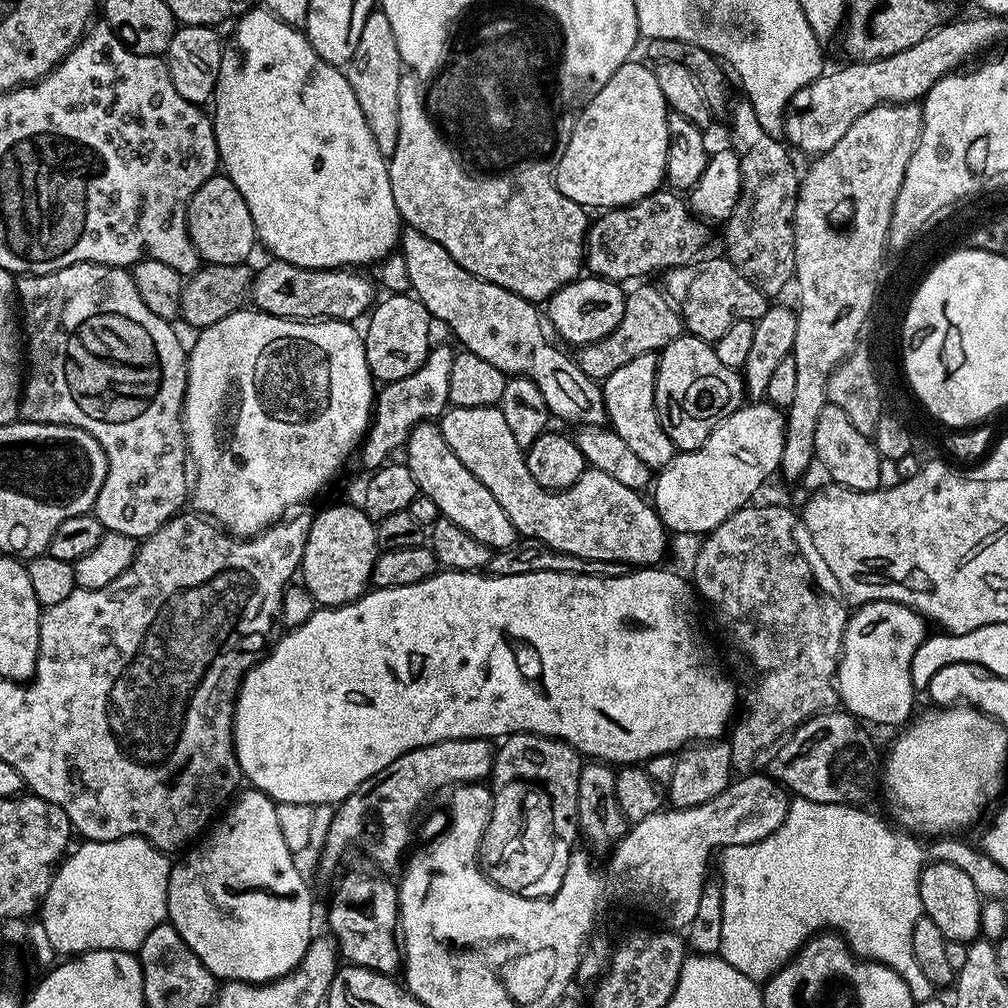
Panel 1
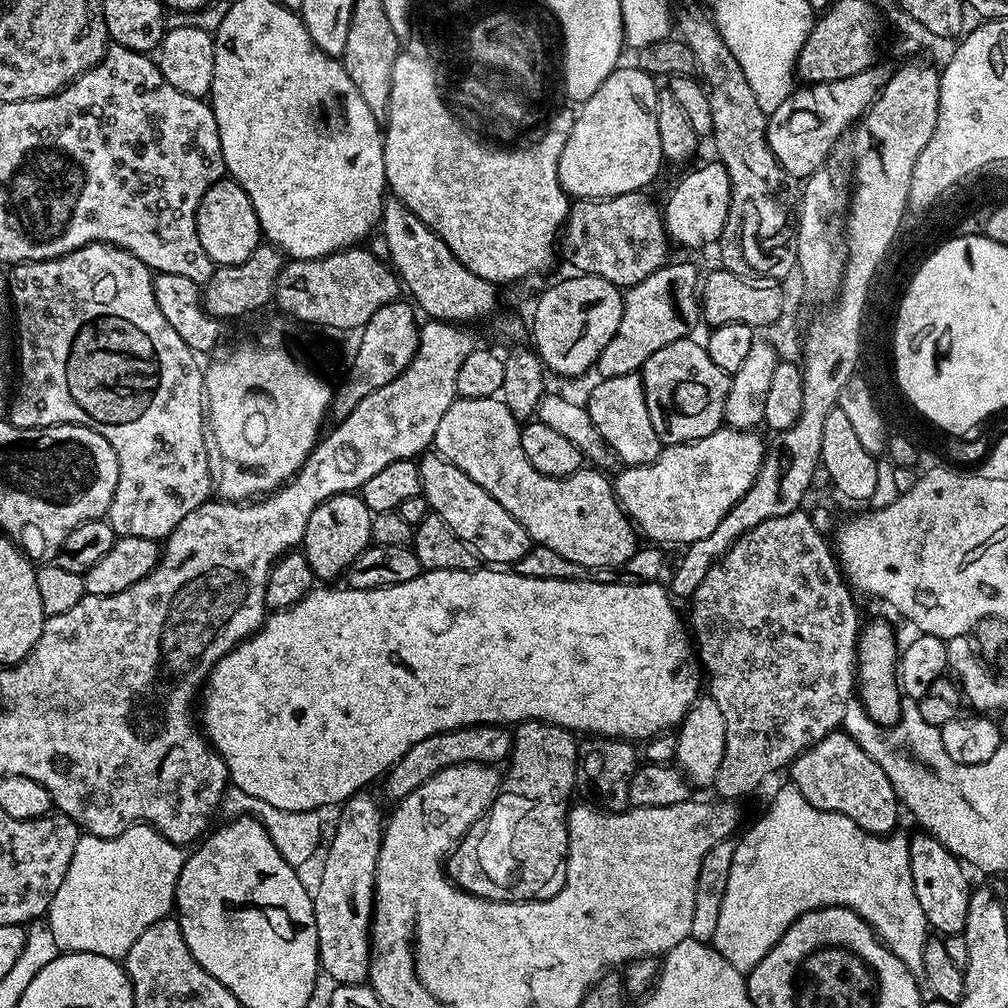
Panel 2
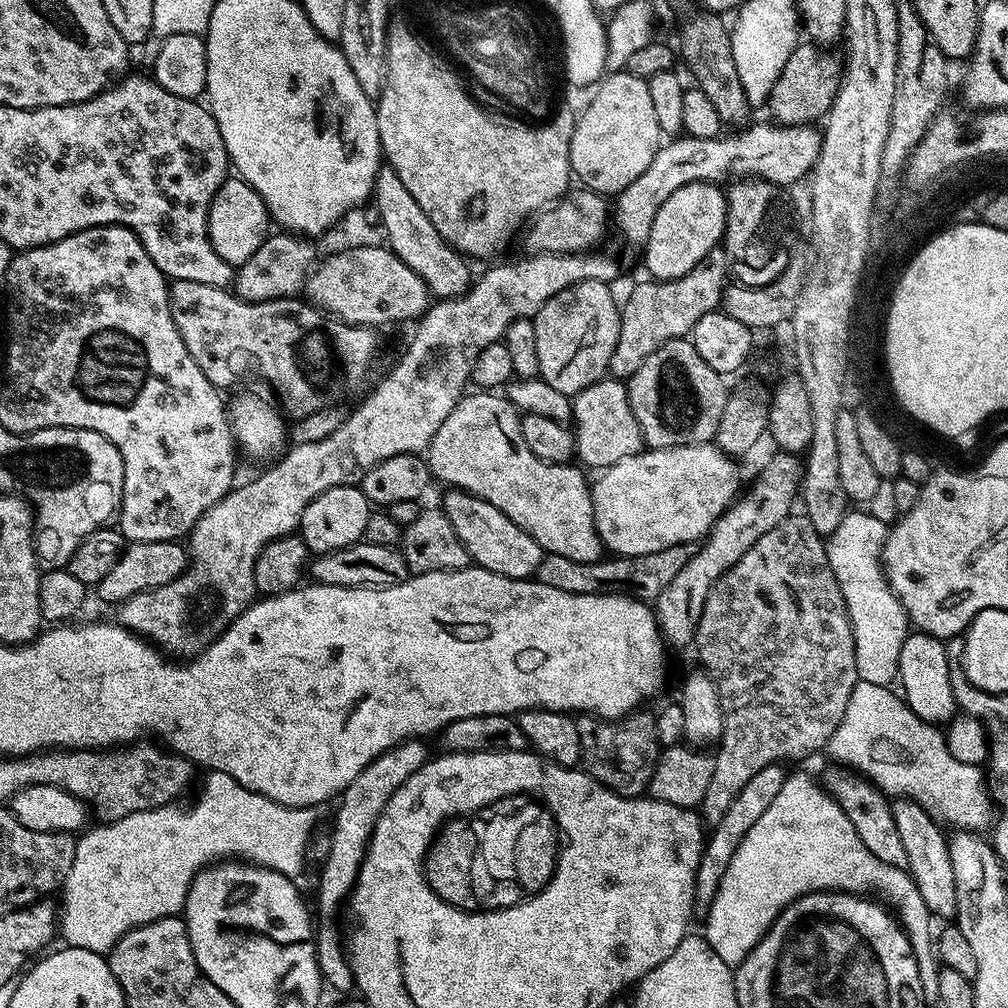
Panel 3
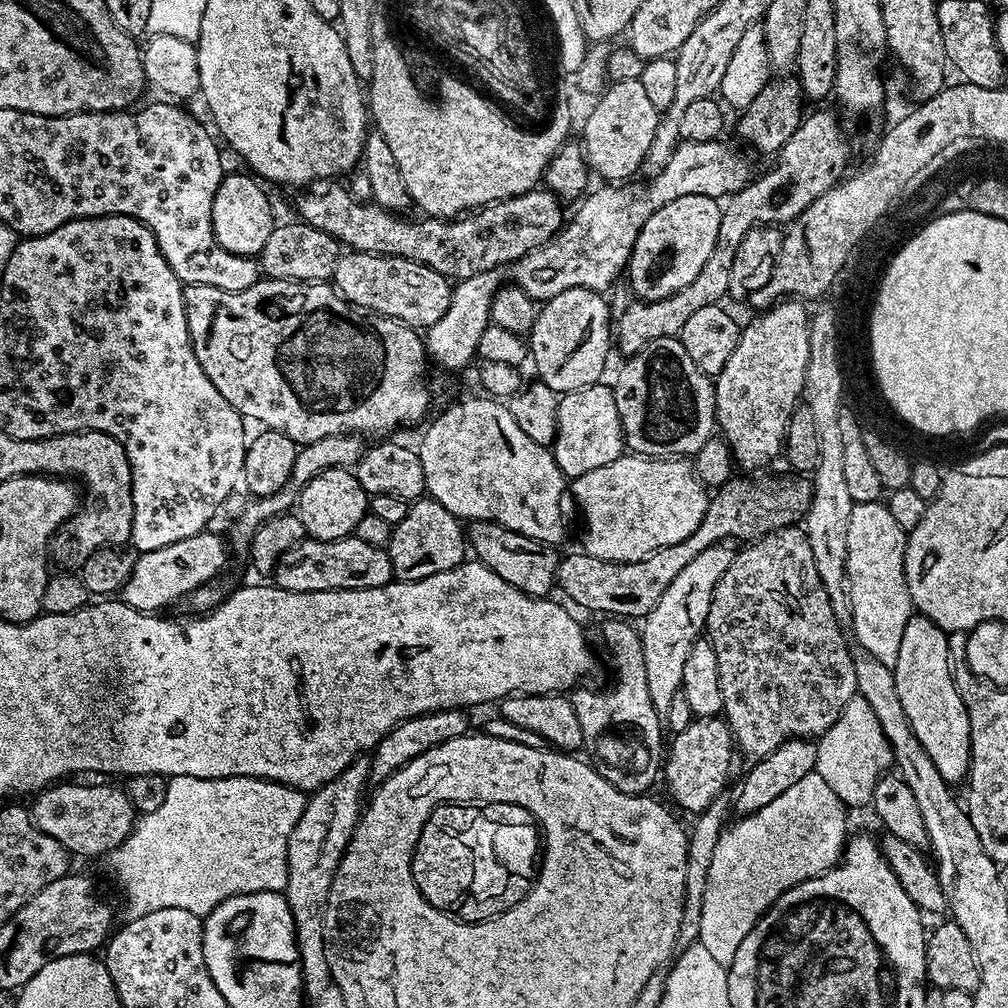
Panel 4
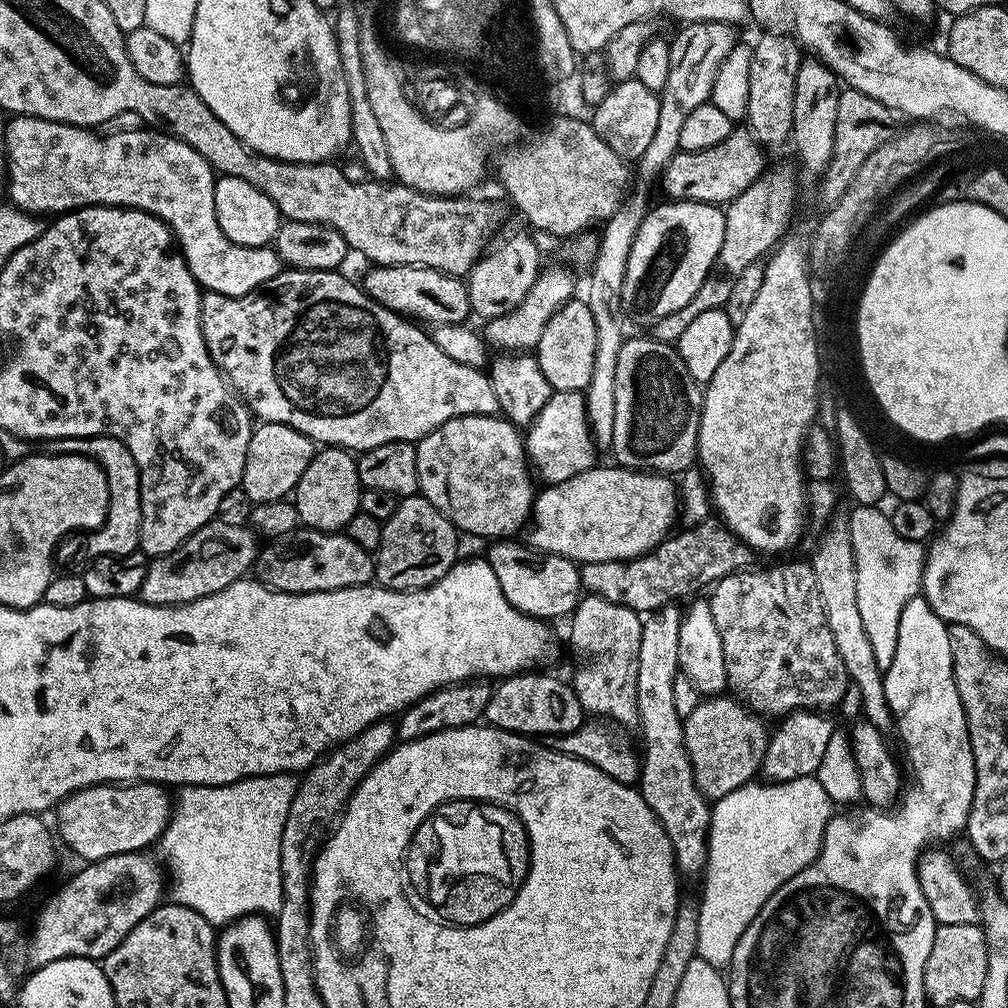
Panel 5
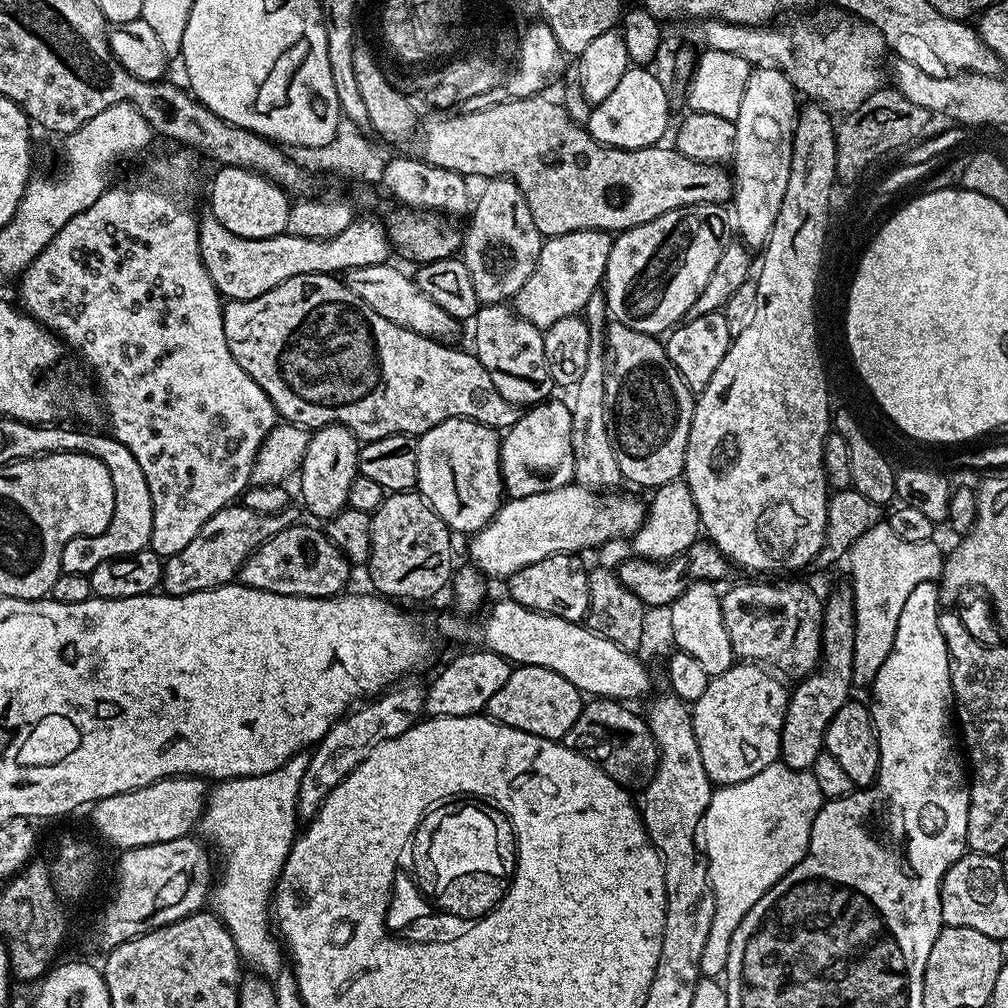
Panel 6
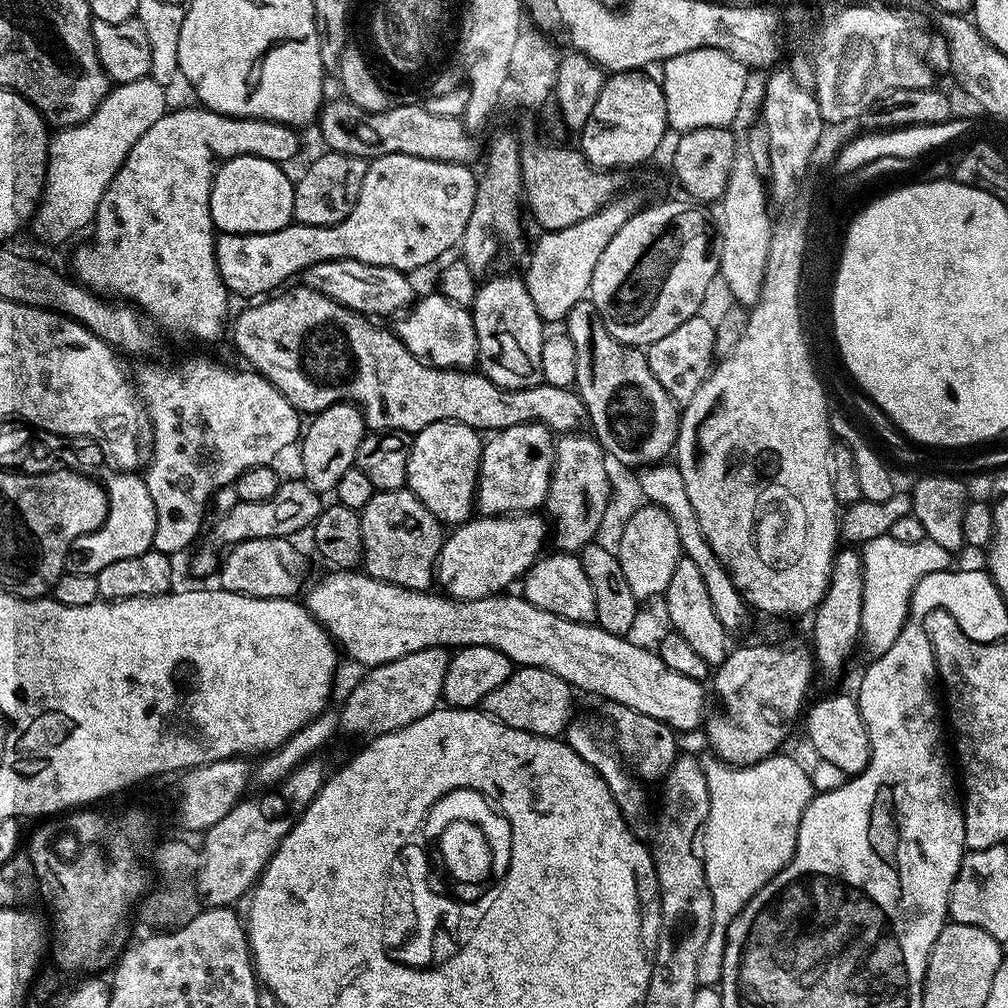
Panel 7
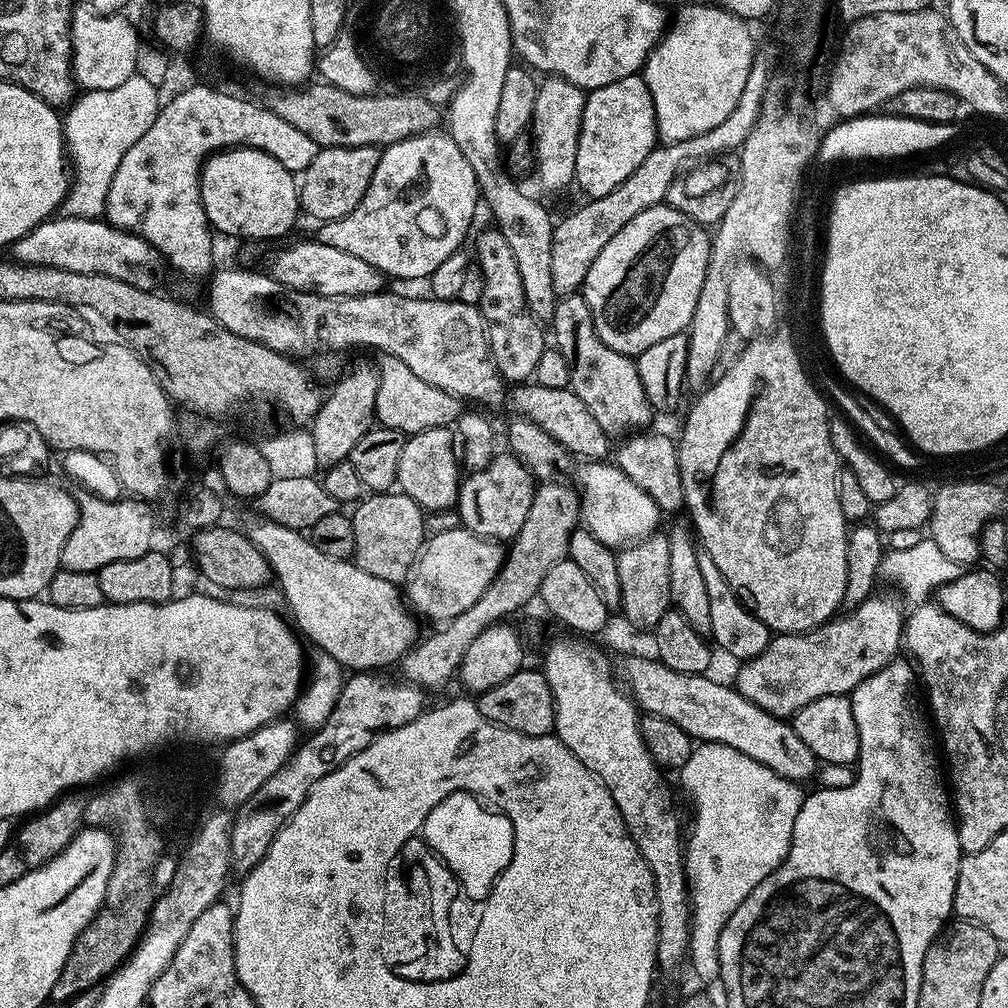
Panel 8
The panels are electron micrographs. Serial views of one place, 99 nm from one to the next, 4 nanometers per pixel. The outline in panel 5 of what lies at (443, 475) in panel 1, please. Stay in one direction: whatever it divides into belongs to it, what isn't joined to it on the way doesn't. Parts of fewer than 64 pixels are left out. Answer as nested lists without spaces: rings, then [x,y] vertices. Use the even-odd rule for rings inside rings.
[[[500,538],[488,548],[486,559],[506,594],[506,602],[527,616],[536,616],[539,620],[553,622],[559,616],[571,617],[572,611],[582,599],[580,570],[577,561],[564,556],[555,556],[549,552],[538,552],[527,543],[515,544],[515,539]]]

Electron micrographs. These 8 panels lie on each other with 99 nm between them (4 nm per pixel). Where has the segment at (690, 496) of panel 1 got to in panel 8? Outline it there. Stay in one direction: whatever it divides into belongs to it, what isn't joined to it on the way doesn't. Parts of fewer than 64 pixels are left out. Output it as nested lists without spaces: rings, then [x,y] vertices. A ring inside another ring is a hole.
[[[455,526],[456,528],[444,528],[427,537],[420,555],[406,581],[406,600],[413,613],[417,617],[425,616],[428,620],[440,620],[436,622],[447,622],[453,620],[458,614],[470,610],[478,598],[494,582],[494,578],[500,575],[500,567],[504,564],[505,549],[497,541],[488,540],[484,536],[474,534],[468,528]]]

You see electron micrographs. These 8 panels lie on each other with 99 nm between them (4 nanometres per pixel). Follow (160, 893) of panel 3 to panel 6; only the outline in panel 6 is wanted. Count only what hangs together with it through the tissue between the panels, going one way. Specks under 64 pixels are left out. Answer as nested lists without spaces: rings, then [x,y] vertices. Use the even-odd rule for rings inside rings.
[[[307,751],[299,752],[270,774],[239,776],[236,780],[219,781],[209,791],[204,815],[201,816],[198,825],[198,832],[201,832],[199,835],[205,841],[213,840],[224,855],[224,873],[221,876],[219,873],[214,884],[214,904],[216,900],[214,911],[236,939],[236,948],[240,952],[241,961],[247,967],[249,964],[255,975],[269,982],[275,982],[278,974],[286,968],[285,953],[270,923],[270,905],[276,890],[276,881],[280,879],[280,871],[284,868],[288,851],[292,849],[292,842],[298,835],[296,799],[298,786],[302,786],[302,774],[306,774],[308,757]]]

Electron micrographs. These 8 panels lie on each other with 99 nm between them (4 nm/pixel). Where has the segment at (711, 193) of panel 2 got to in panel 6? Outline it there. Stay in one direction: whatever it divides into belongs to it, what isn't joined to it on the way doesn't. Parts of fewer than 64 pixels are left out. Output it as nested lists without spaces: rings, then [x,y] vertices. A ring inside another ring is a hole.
[[[714,204],[690,205],[670,210],[645,225],[634,226],[619,233],[612,241],[602,281],[607,315],[615,323],[630,326],[630,330],[655,337],[681,323],[687,317],[690,306],[694,306],[694,298],[698,298],[706,282],[710,282],[710,274],[714,274],[714,266],[718,266],[718,258],[725,247],[724,220],[720,212],[721,209]]]

